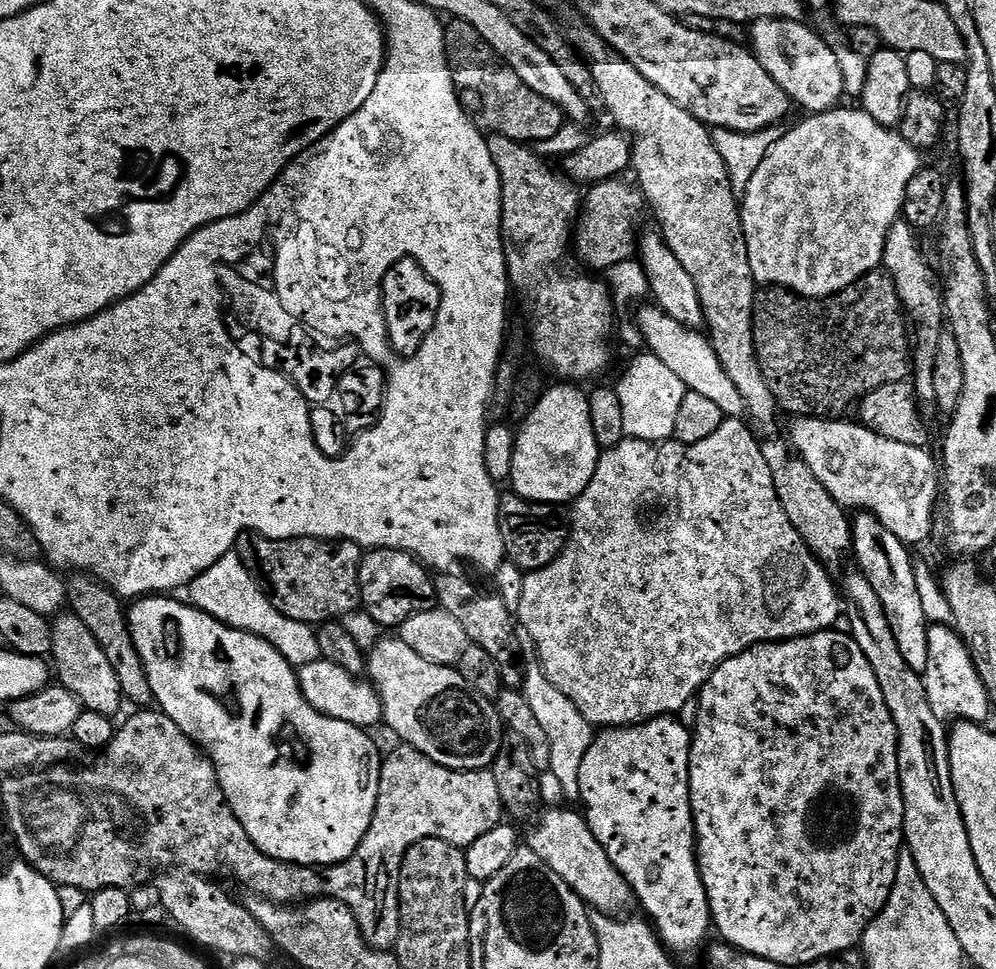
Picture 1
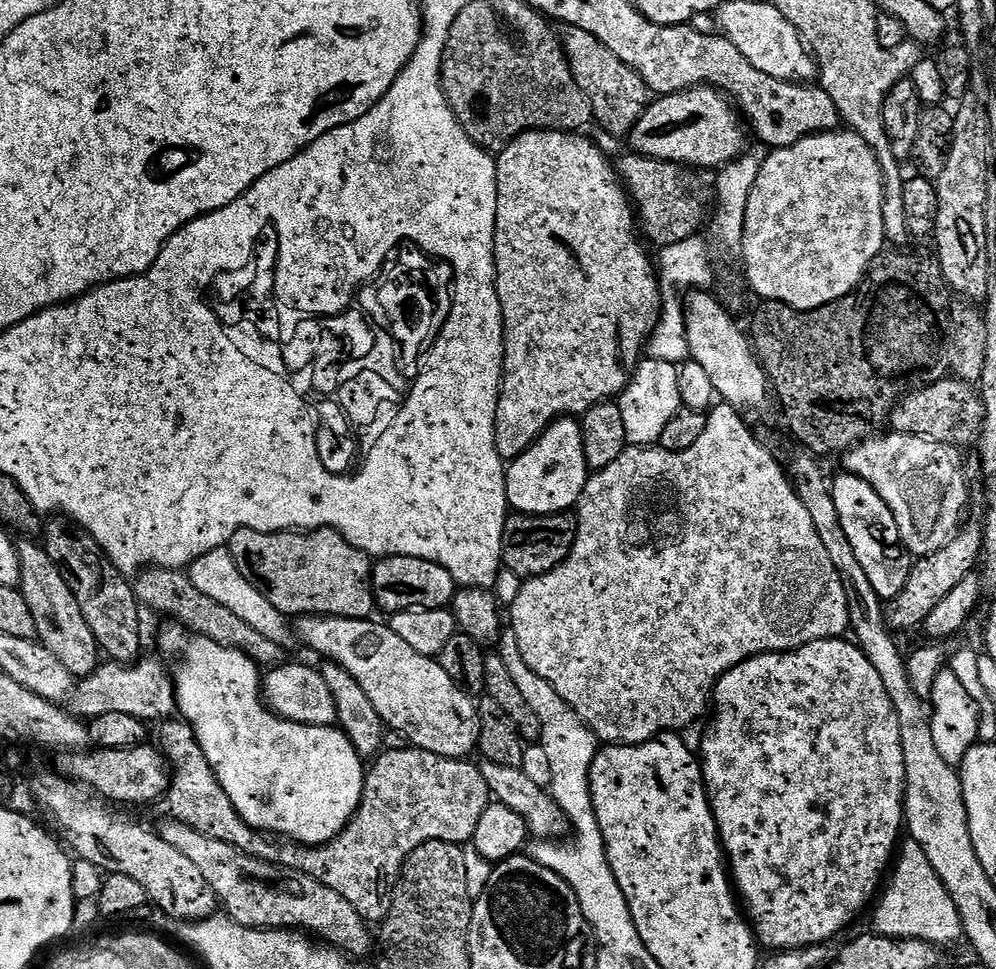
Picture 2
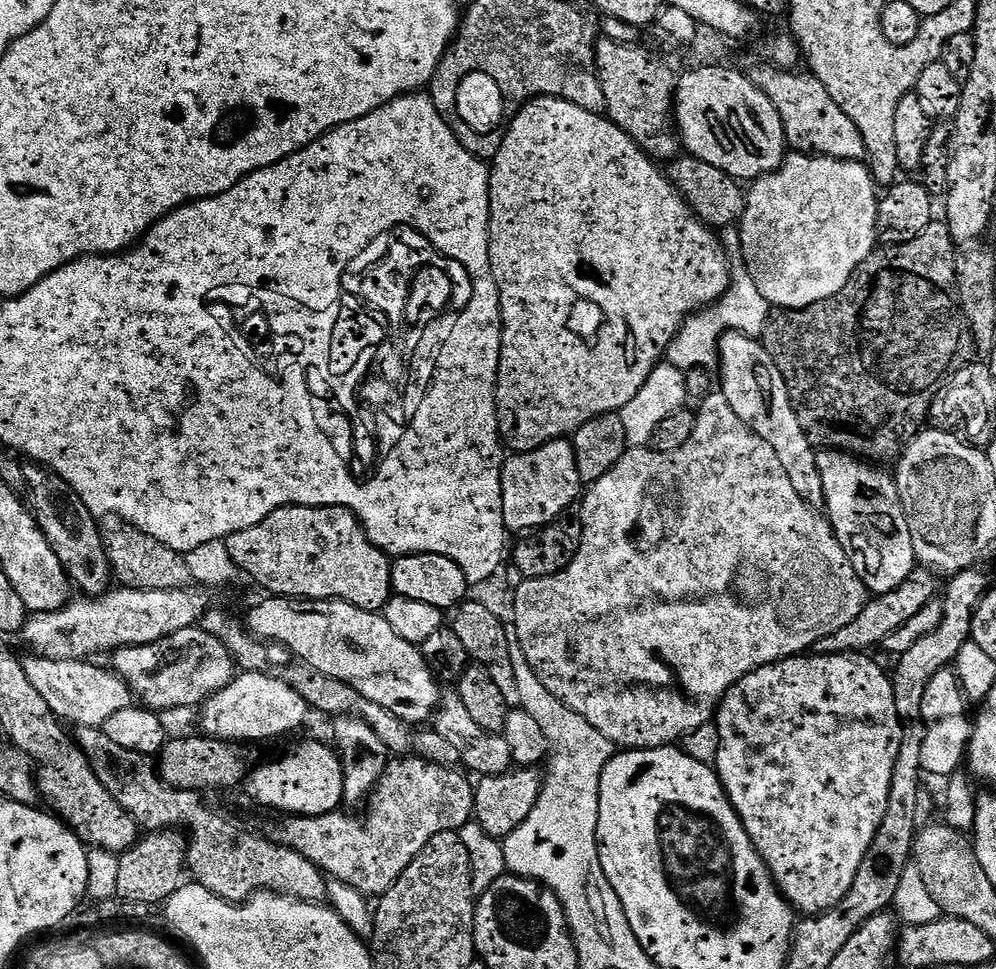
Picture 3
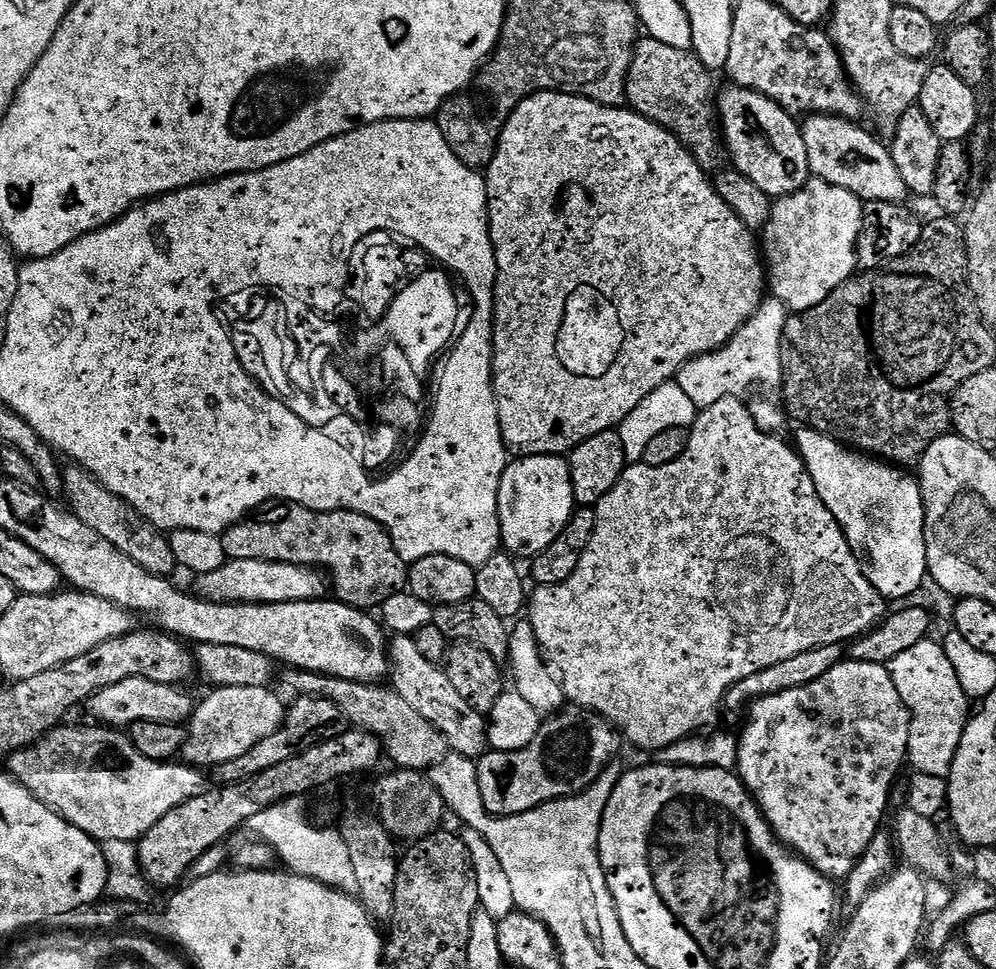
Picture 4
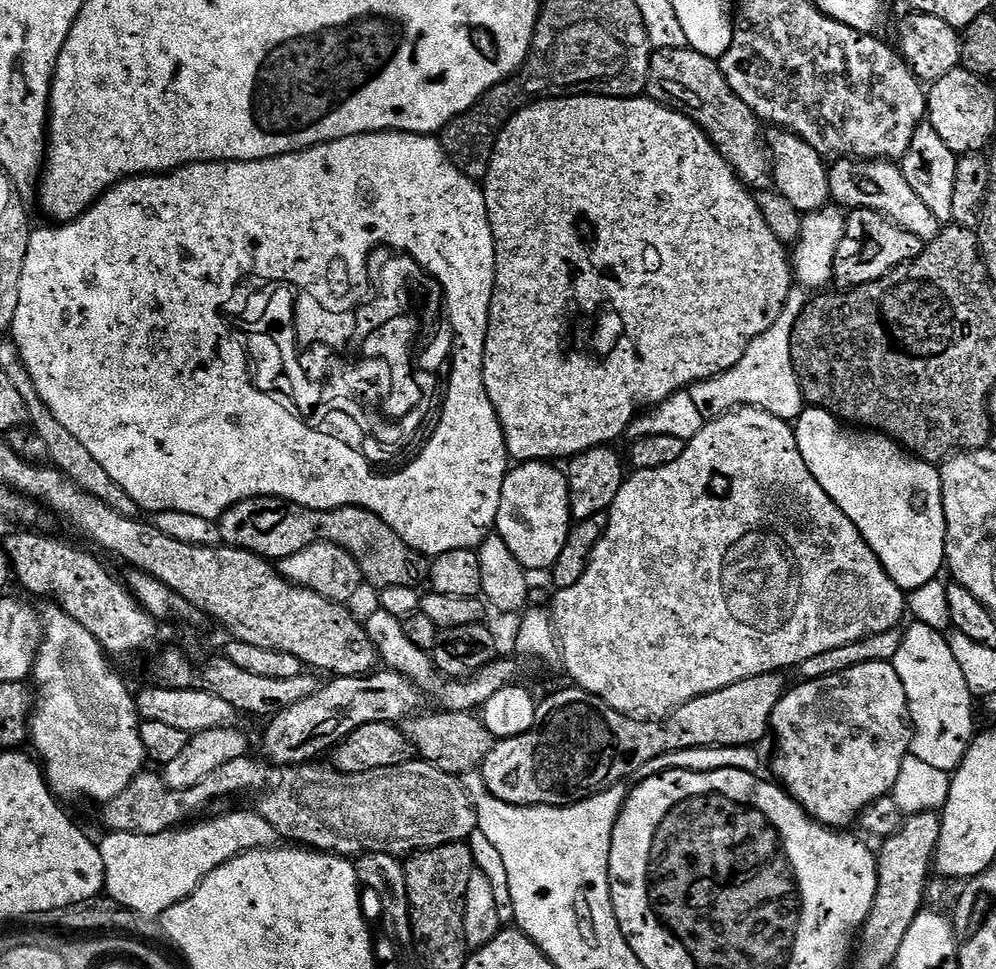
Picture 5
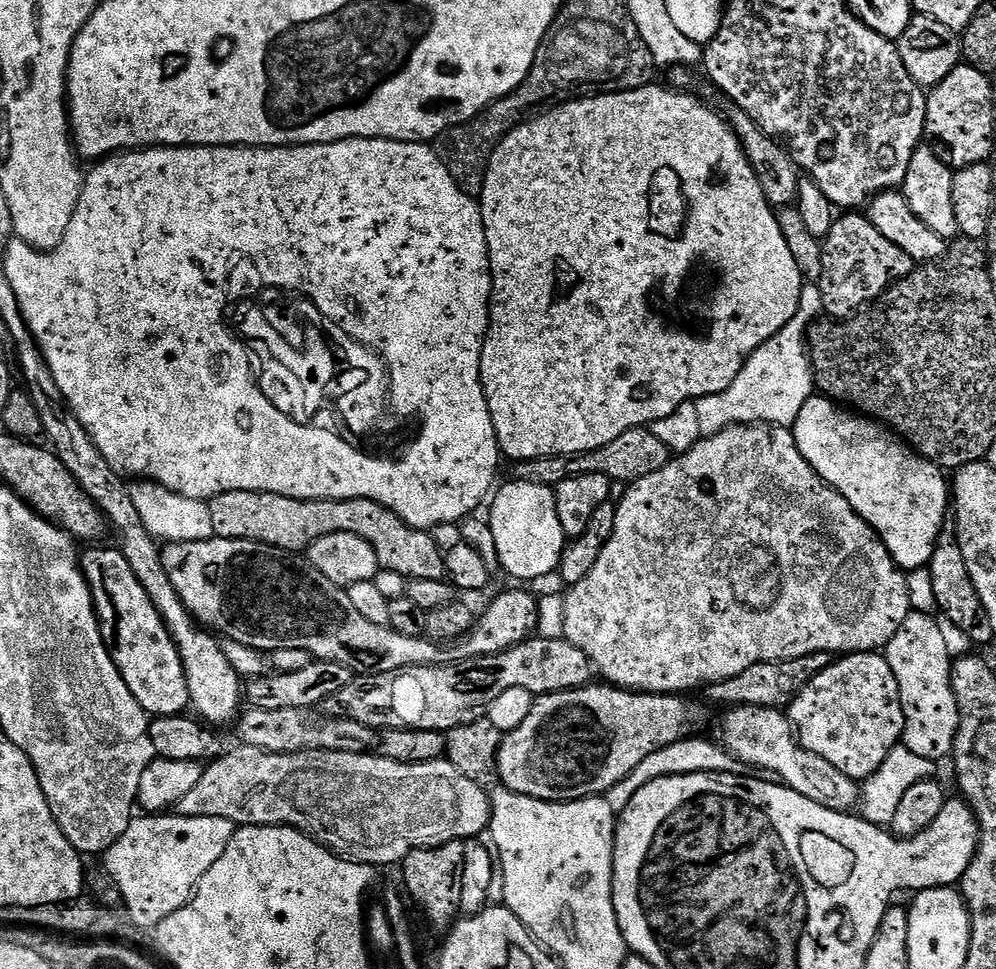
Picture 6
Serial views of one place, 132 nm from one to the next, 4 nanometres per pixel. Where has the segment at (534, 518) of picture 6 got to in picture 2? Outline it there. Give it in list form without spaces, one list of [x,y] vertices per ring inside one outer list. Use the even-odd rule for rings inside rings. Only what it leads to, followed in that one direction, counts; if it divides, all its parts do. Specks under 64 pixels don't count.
[[[557,418],[521,456],[507,465],[506,498],[509,509],[526,516],[549,516],[575,509],[584,487],[588,485],[589,475],[580,420]]]

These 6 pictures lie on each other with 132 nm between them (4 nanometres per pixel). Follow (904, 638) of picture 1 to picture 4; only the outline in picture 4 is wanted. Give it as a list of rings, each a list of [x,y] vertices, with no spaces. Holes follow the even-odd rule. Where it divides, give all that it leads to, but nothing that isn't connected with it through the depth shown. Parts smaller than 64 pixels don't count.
[[[807,426],[801,427],[799,430],[801,432],[797,434],[796,440],[794,439],[794,447],[795,447],[796,451],[800,453],[801,458],[803,458],[805,466],[808,467],[808,473],[810,474],[810,478],[814,482],[814,486],[818,490],[818,494],[822,498],[822,502],[826,505],[826,507],[828,507],[828,509],[830,510],[830,514],[834,514],[834,518],[836,519],[836,521],[842,527],[844,527],[844,533],[846,534],[846,538],[848,539],[848,541],[850,542],[850,546],[854,550],[854,554],[858,558],[858,562],[862,566],[862,570],[866,574],[866,578],[870,582],[870,586],[874,586],[874,590],[878,590],[878,594],[880,596],[883,596],[885,601],[888,601],[888,602],[892,602],[892,600],[900,600],[900,601],[896,601],[896,602],[907,601],[904,599],[906,599],[907,596],[914,595],[915,592],[918,591],[919,588],[923,586],[924,580],[925,580],[925,584],[926,584],[926,577],[928,576],[928,559],[926,558],[926,533],[924,531],[924,499],[922,498],[922,490],[920,489],[919,479],[917,479],[917,477],[915,475],[907,476],[907,474],[904,473],[907,471],[905,471],[905,469],[903,467],[893,466],[891,463],[885,462],[879,458],[873,458],[867,454],[861,454],[859,451],[853,450],[851,447],[848,447],[848,446],[841,444],[840,441],[835,440],[833,438],[833,436],[827,436],[825,434],[825,432],[816,432],[813,430],[813,428],[810,428]]]

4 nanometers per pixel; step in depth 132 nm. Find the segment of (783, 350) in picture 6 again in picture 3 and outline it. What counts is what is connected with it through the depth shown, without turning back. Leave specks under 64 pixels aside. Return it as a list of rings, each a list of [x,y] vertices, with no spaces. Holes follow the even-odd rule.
[[[743,266],[732,268],[732,286],[724,295],[722,303],[717,302],[699,312],[693,312],[681,326],[680,332],[670,342],[666,350],[667,363],[692,374],[695,368],[717,367],[720,359],[720,341],[729,332],[741,332],[743,336],[760,338],[768,331],[768,322],[774,309],[766,298],[762,298],[762,290],[754,286],[754,278],[750,278],[748,269]]]

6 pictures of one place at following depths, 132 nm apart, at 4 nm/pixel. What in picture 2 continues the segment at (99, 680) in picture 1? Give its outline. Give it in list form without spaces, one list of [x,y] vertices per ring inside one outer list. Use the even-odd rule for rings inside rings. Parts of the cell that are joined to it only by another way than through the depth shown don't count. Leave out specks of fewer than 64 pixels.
[[[21,539],[16,545],[16,553],[20,559],[18,587],[26,598],[26,606],[30,606],[34,614],[36,640],[50,650],[50,654],[54,654],[74,678],[91,676],[102,663],[102,653],[100,643],[94,638],[94,630],[90,630],[82,615],[82,606],[78,606],[78,598],[74,598],[74,590],[70,590],[50,554],[35,539]]]

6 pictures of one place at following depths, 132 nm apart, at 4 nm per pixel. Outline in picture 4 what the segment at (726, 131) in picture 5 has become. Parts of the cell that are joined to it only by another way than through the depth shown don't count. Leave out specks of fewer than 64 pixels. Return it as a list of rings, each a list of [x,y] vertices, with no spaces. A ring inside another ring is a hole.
[[[640,38],[636,41],[626,90],[623,93],[627,107],[633,112],[650,118],[670,134],[674,134],[674,138],[678,138],[678,142],[682,142],[692,153],[700,169],[709,174],[721,171],[726,164],[726,149],[721,133],[718,131],[718,104],[714,99],[714,92],[712,96],[712,76],[713,73],[696,57],[695,52],[674,50],[674,46],[666,46],[663,42],[651,38]]]

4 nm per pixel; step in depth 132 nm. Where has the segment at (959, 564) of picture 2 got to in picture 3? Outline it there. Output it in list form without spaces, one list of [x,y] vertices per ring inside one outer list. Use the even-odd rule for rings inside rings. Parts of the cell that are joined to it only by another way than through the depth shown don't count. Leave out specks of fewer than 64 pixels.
[[[917,567],[902,586],[889,592],[873,595],[869,599],[868,605],[862,610],[862,614],[858,614],[858,618],[854,618],[854,622],[850,622],[850,626],[842,626],[842,630],[830,634],[830,638],[822,638],[822,642],[816,644],[815,651],[826,656],[837,656],[847,652],[868,654],[871,653],[871,648],[879,649],[886,642],[886,638],[890,638],[890,634],[894,634],[894,630],[902,630],[902,626],[906,626],[906,622],[910,622],[910,618],[914,618],[914,614],[920,613],[930,601],[937,599],[942,584],[936,581],[936,576],[937,573],[927,567]]]

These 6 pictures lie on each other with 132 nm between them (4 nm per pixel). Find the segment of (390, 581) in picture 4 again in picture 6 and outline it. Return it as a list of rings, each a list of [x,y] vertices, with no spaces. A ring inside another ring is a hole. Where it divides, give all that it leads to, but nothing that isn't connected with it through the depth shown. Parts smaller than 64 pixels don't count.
[[[234,490],[210,501],[216,535],[235,540],[253,540],[303,553],[326,534],[358,534],[366,538],[380,553],[380,563],[389,572],[407,576],[409,580],[442,580],[446,576],[446,552],[431,531],[411,528],[400,515],[373,500],[299,500],[273,492]]]

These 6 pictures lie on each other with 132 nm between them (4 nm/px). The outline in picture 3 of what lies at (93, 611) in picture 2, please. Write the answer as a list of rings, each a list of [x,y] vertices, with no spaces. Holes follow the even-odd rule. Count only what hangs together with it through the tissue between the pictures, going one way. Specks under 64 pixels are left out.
[[[28,466],[23,469],[26,488],[32,491],[30,507],[36,516],[46,542],[58,554],[58,562],[68,571],[68,579],[85,597],[95,598],[105,595],[113,587],[112,564],[104,549],[104,534],[100,530],[97,517],[86,510],[86,502],[56,472],[49,472],[43,466]]]

